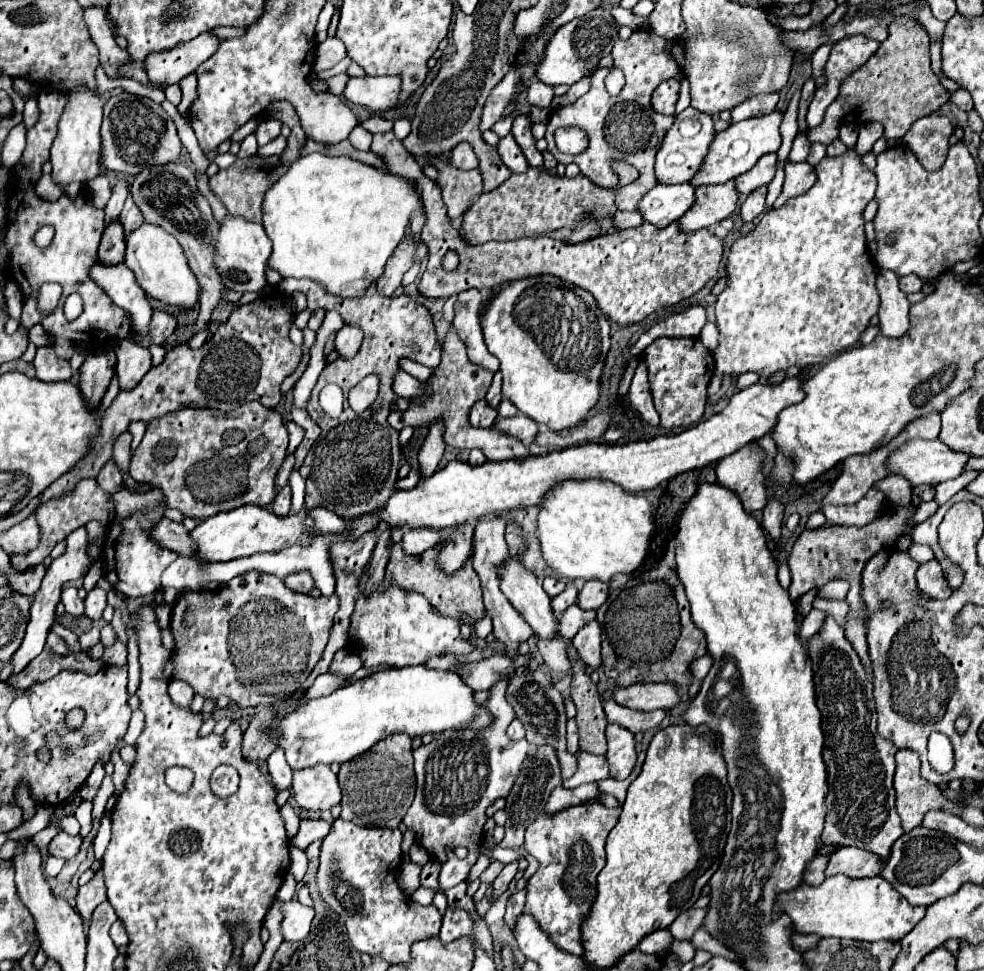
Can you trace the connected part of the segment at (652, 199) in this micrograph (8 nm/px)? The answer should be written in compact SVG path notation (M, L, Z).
M656 184L640 202L636 212L656 228L666 228L668 224L682 218L682 214L694 202L694 186L688 184Z

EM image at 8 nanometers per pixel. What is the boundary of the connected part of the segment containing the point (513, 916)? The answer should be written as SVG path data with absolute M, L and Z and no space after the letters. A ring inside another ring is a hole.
M522 890L522 892L516 892L516 894L514 894L514 896L508 900L504 922L506 922L506 924L512 928L512 932L514 932L514 926L516 926L516 920L518 920L518 916L522 914L524 902L526 902L526 890Z

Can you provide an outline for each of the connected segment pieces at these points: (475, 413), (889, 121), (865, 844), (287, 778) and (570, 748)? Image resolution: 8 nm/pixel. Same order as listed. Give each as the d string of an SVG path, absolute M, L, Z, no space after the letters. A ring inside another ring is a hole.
M480 400L480 402L476 402L476 404L472 406L470 424L472 424L474 428L490 428L490 426L494 424L496 416L498 416L496 410L490 408L490 406L486 404L486 400Z
M898 16L890 24L890 34L886 42L878 48L878 52L860 66L840 88L838 98L828 106L824 122L812 130L808 130L810 144L820 142L828 146L836 136L842 124L866 124L866 122L882 122L884 138L902 138L910 126L932 112L936 112L942 104L950 100L948 90L942 88L938 76L930 68L930 52L928 52L928 34L914 22L914 18Z
M826 616L822 630L806 642L814 670L816 704L822 712L824 764L828 772L826 822L822 842L828 846L858 846L888 860L892 844L902 836L894 806L894 756L898 748L876 732L872 678L844 636L844 628Z
M276 748L268 758L268 772L276 790L288 790L292 784L292 768L288 766L282 748Z
M574 718L568 719L566 726L566 744L567 751L575 754L579 751L579 734L578 727Z

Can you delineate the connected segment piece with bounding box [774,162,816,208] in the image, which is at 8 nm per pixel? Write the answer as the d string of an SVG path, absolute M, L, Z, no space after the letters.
M788 162L784 188L782 188L778 200L774 202L774 208L786 204L790 198L796 198L796 196L808 192L814 186L814 182L816 182L816 172L808 162Z

